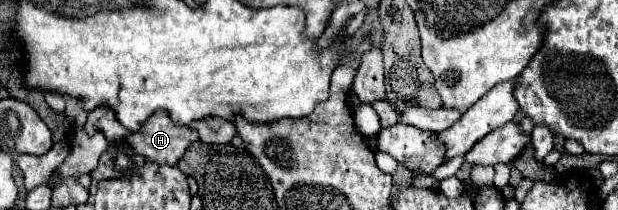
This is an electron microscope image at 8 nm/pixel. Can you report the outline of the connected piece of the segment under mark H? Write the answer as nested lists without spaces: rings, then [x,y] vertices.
[[[165,111],[153,113],[139,131],[127,135],[127,143],[135,153],[141,153],[149,161],[157,161],[159,165],[177,165],[185,149],[197,139],[195,129],[175,125]]]

